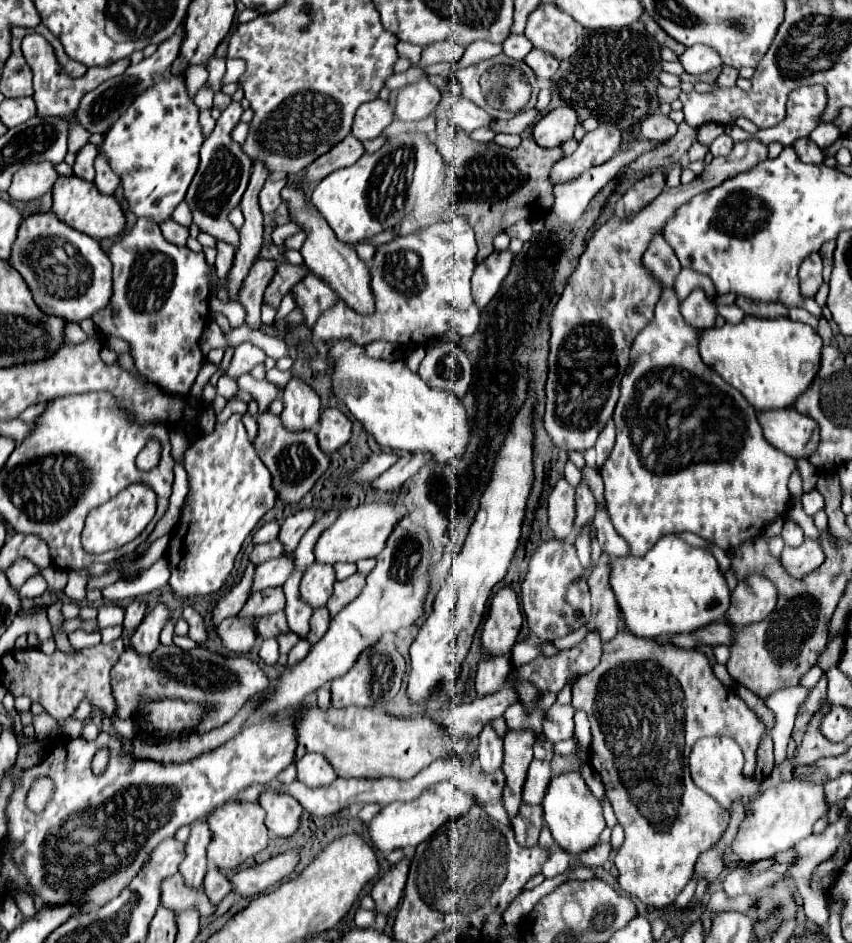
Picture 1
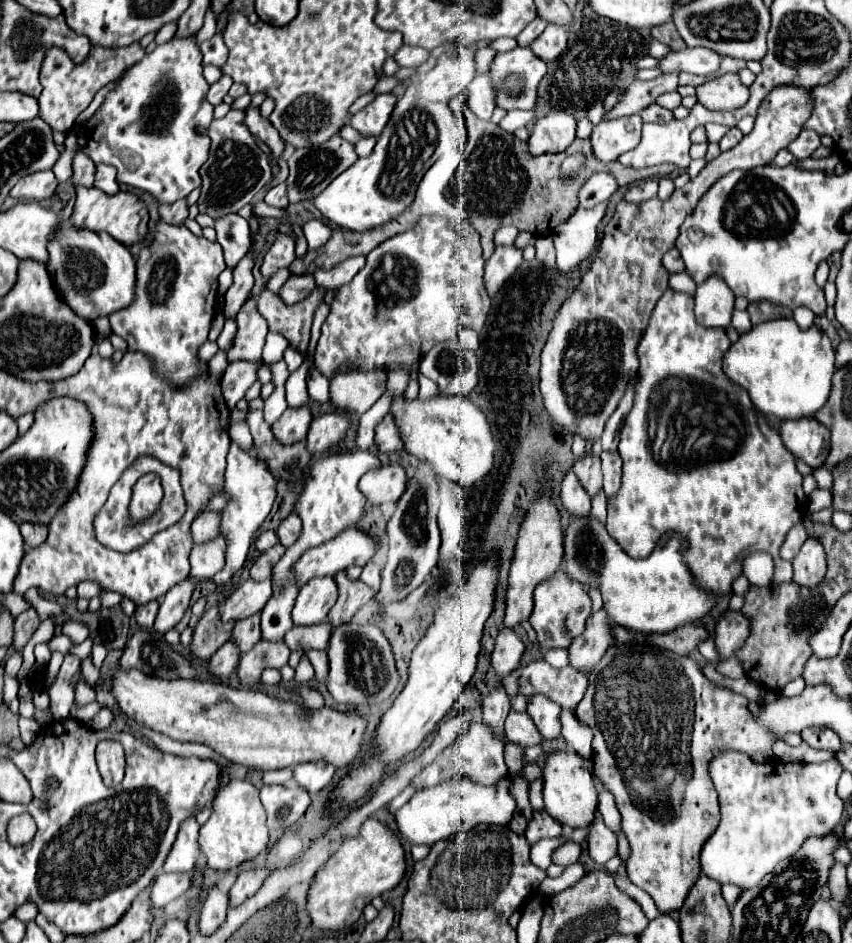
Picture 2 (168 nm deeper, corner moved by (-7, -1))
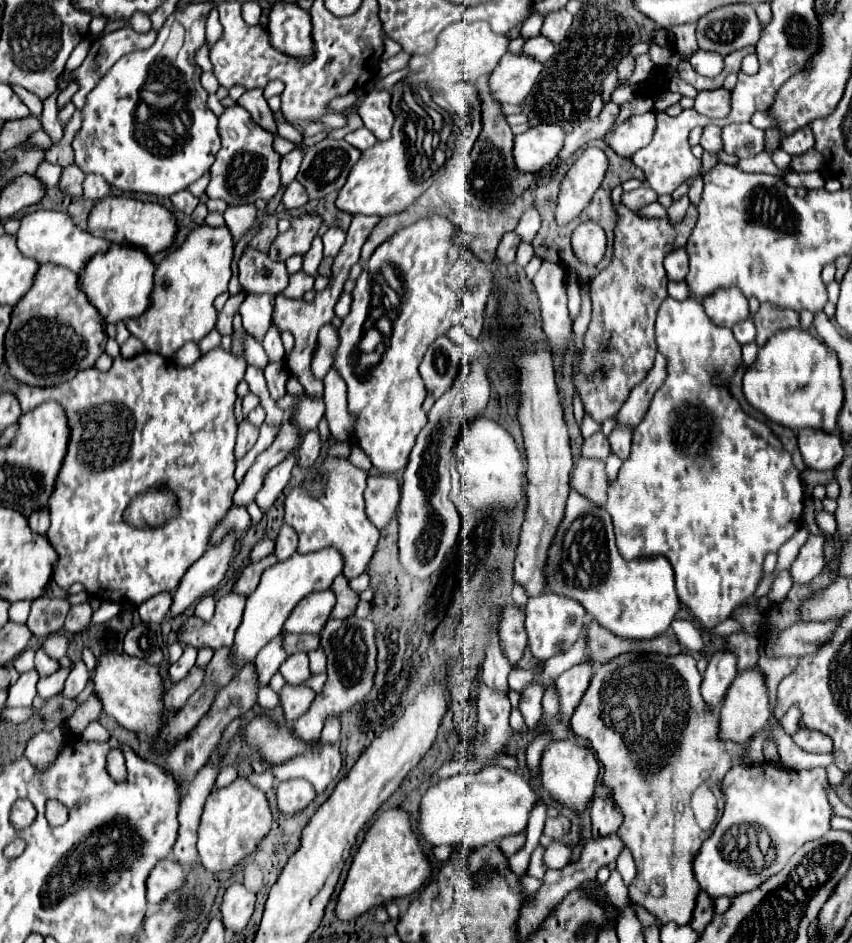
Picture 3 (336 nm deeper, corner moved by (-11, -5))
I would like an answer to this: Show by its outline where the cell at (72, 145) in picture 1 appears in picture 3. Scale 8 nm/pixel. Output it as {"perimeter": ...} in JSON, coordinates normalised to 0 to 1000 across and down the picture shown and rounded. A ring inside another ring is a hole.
{"perimeter":[[[144,28],[144,30],[135,32],[135,34],[128,34],[128,36],[116,38],[116,40],[107,47],[107,53],[104,53],[100,66],[97,66],[90,74],[86,74],[86,76],[79,76],[79,74],[76,74],[76,76],[69,81],[69,95],[76,95],[76,93],[81,91],[81,87],[90,87],[90,89],[93,89],[93,95],[86,100],[83,110],[88,110],[90,117],[97,117],[100,110],[102,110],[104,98],[116,89],[116,85],[133,72],[133,68],[135,68],[140,62],[144,62],[147,57],[154,57],[156,53],[170,53],[170,51],[175,51],[180,45],[182,45],[182,34],[180,34],[180,32],[173,34],[173,36],[161,36],[154,28]]]}

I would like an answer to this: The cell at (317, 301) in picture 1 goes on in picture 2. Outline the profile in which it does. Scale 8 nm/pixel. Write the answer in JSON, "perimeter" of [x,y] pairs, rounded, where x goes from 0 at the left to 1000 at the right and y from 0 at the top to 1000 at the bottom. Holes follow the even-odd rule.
{"perimeter":[[[342,291],[337,295],[337,299],[330,303],[327,314],[332,316],[335,322],[346,322],[346,320],[360,316],[367,308],[370,308],[370,297],[365,291],[356,291],[356,293]]]}

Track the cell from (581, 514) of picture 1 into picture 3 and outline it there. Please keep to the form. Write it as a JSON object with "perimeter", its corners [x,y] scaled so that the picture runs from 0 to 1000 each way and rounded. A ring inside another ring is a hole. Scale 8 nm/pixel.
{"perimeter":[[[701,458],[698,462],[694,462],[694,464],[689,464],[684,469],[684,484],[689,484],[689,486],[710,490],[712,484],[715,484],[715,479],[717,477],[712,475],[712,464],[705,458]]]}

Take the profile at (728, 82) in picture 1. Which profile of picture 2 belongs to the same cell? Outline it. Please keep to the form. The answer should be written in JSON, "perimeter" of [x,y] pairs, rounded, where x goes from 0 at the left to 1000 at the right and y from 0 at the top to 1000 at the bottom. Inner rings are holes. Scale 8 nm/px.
{"perimeter":[[[851,78],[818,91],[818,108],[830,117],[863,117],[872,112],[877,104],[879,95],[865,78]]]}

